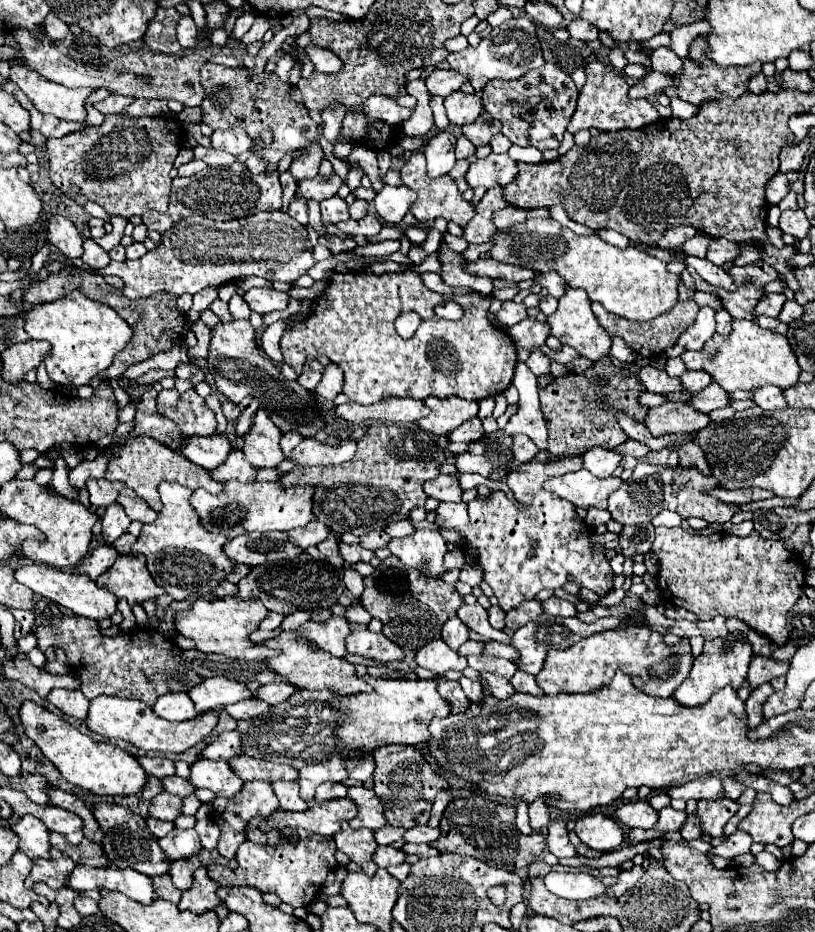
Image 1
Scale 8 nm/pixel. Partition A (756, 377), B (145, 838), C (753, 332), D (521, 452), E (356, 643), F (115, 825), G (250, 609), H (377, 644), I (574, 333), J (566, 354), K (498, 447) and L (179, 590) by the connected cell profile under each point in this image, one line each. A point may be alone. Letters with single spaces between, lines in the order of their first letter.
A C
B F
D
E H
G
I
J
K
L

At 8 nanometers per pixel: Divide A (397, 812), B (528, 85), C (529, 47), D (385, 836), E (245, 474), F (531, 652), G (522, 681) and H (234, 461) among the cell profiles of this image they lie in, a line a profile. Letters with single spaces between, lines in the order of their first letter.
A
B
C
D
E H
F
G

